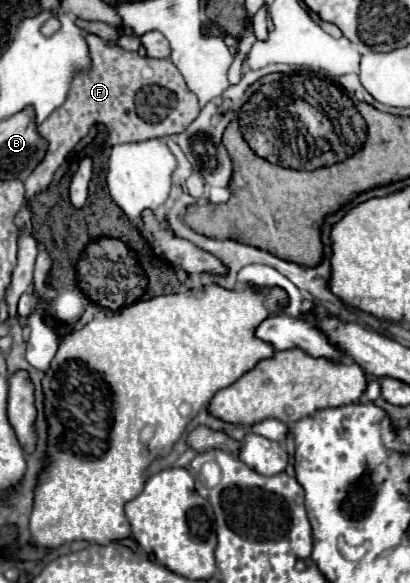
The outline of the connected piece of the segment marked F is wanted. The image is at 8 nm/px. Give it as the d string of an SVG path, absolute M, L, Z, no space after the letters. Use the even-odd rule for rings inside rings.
M86 35L86 41L90 45L90 57L92 57L92 67L88 73L76 75L72 81L70 95L62 107L58 107L44 123L38 125L38 135L42 135L48 141L46 155L42 163L30 173L30 177L24 181L26 185L26 197L34 197L38 191L44 191L52 177L54 171L64 163L66 155L74 149L74 145L88 135L92 125L106 125L108 131L112 131L112 137L116 135L116 143L132 143L132 141L146 141L154 137L166 137L166 135L178 135L182 133L200 113L200 105L196 99L196 109L194 109L194 93L186 87L180 71L174 67L170 59L148 59L140 57L136 51L126 51L118 47L116 43L106 43L104 39L96 35ZM142 85L172 85L172 91L178 97L176 109L156 125L144 123L134 111L134 99L132 93Z

